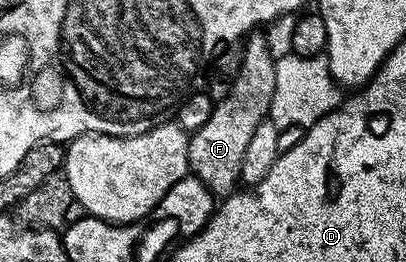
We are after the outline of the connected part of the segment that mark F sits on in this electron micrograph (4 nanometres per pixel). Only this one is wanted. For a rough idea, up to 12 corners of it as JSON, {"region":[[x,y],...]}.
{"region":[[252,32],[225,99],[187,138],[190,172],[219,199],[236,192],[277,83]]}

